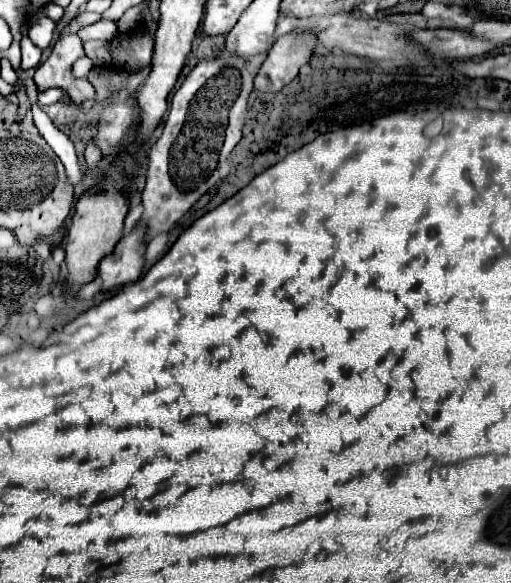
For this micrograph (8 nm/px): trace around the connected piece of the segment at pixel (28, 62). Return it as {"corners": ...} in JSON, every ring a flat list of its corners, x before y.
{"corners":[[23,37,21,39,21,51,23,51,23,61,21,61,21,67,17,69,17,73,23,73,23,71,29,71,33,67,39,65,39,59,41,59,41,49,37,49,29,37]]}

